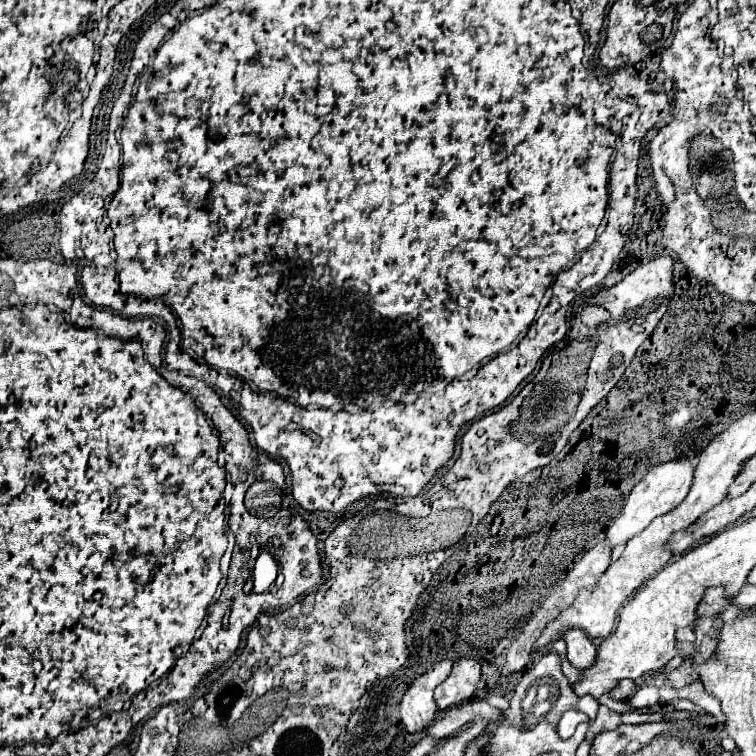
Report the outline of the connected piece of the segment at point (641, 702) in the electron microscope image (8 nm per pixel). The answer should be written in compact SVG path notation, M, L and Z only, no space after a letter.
M644 686L644 688L640 688L634 694L634 698L630 700L630 704L636 706L636 708L644 708L644 706L654 706L658 700L660 700L658 690L654 686Z

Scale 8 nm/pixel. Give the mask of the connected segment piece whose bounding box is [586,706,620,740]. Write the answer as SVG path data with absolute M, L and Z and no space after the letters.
M600 706L598 716L596 716L596 720L594 720L594 724L592 724L586 740L592 740L592 738L594 738L600 730L604 730L604 728L616 728L618 724L620 724L620 714L608 710L606 706Z

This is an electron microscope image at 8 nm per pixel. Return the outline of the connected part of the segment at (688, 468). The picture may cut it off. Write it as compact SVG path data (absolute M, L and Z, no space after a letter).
M672 460L672 462L664 462L660 466L654 466L630 492L630 496L626 498L626 504L622 506L622 510L616 514L616 518L610 522L610 526L606 528L606 538L610 540L612 546L616 544L626 544L634 534L642 532L656 516L662 516L670 510L674 510L690 492L694 480L694 466L690 464L690 460Z

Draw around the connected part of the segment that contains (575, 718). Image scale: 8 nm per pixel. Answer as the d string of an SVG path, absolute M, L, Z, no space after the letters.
M575 710L564 712L558 723L558 733L560 738L563 740L570 738L574 734L576 727L585 721L588 721L588 717L584 713Z

